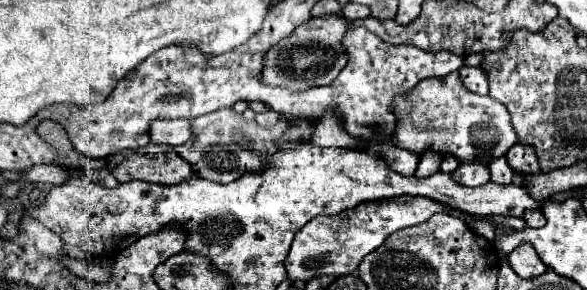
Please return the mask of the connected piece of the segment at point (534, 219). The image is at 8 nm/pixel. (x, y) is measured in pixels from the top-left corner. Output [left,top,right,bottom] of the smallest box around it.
[524,210,546,228]

